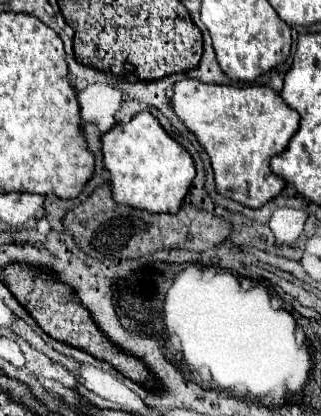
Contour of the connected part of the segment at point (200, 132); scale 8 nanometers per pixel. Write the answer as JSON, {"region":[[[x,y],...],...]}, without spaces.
{"region":[[[185,78],[173,84],[171,106],[209,154],[215,186],[221,196],[249,208],[261,208],[283,190],[285,182],[271,172],[269,160],[287,148],[299,128],[299,114],[285,106],[277,92],[269,86],[237,88]]]}

